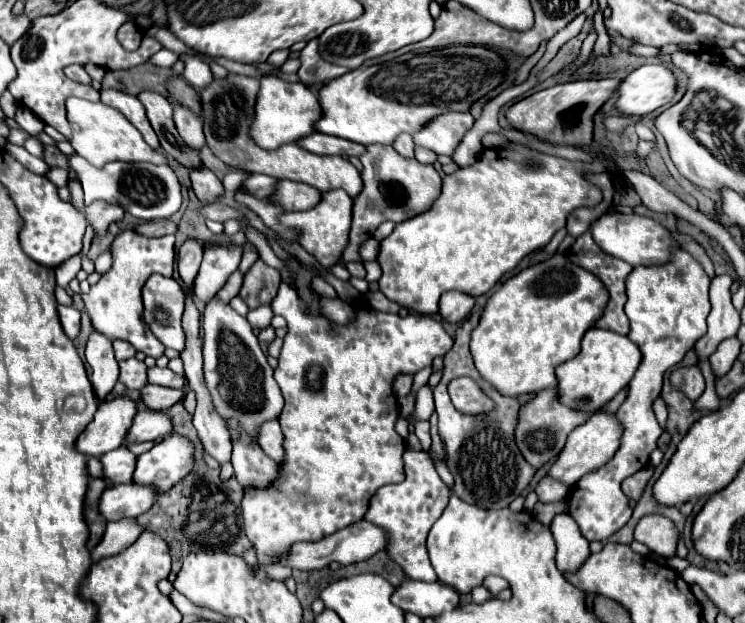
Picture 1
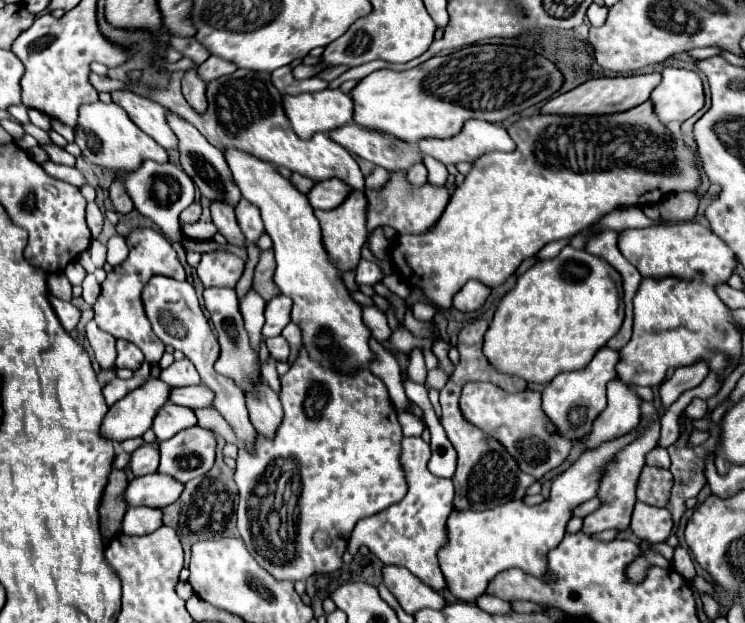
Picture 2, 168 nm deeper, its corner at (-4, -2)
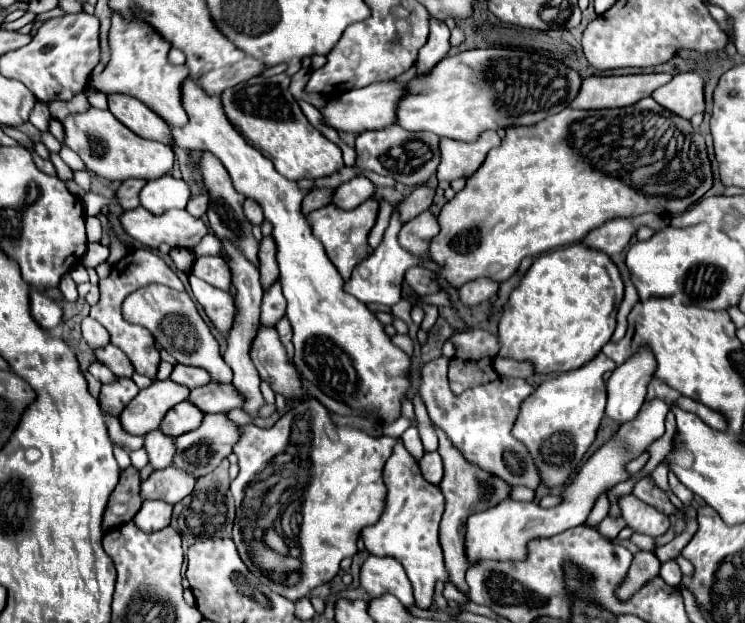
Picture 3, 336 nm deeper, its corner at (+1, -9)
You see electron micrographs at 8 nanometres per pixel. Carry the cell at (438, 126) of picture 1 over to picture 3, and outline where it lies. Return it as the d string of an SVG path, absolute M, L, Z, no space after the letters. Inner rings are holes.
M487 130L483 132L475 142L455 142L455 140L441 140L439 142L439 154L441 162L437 166L437 178L439 180L455 180L455 178L469 178L485 160L487 152L495 146L499 146L501 138L497 132Z

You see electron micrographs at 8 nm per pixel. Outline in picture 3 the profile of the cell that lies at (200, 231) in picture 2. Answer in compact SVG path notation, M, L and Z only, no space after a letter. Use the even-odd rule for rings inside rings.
M137 206L121 214L121 224L131 238L149 248L157 248L161 242L173 248L193 248L209 234L207 224L201 218L193 218L187 210L169 210L155 216L143 206Z

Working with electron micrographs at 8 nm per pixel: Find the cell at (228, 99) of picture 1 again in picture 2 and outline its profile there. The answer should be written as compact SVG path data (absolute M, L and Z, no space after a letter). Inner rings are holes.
M238 69L232 75L210 81L208 109L204 113L194 113L190 109L184 113L184 119L222 151L226 151L228 147L240 147L314 181L340 177L348 185L352 185L352 189L364 189L364 175L358 163L342 145L328 139L330 135L316 133L310 139L300 139L292 131L290 121L284 113L282 97L284 95L272 85L270 73Z

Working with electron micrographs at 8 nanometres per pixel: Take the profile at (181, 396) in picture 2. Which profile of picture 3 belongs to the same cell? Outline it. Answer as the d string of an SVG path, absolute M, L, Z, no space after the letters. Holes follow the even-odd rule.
M209 382L205 386L191 390L187 400L191 404L199 406L199 410L203 410L203 414L221 414L231 408L239 408L243 404L241 394L231 384L223 386L223 384L215 384L215 382Z

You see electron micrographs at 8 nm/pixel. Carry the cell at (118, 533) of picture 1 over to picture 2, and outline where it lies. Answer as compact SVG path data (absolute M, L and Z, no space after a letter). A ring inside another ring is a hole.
M128 507L124 521L122 521L122 533L132 535L146 535L162 527L162 509L156 507Z

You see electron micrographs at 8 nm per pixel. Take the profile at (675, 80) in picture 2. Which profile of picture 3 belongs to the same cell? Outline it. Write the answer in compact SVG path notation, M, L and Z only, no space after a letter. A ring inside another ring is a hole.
M685 72L685 74L673 76L671 82L667 82L665 86L661 86L653 92L653 98L663 108L667 108L673 114L679 114L681 118L687 118L687 120L691 120L695 114L705 112L703 80L695 72Z

